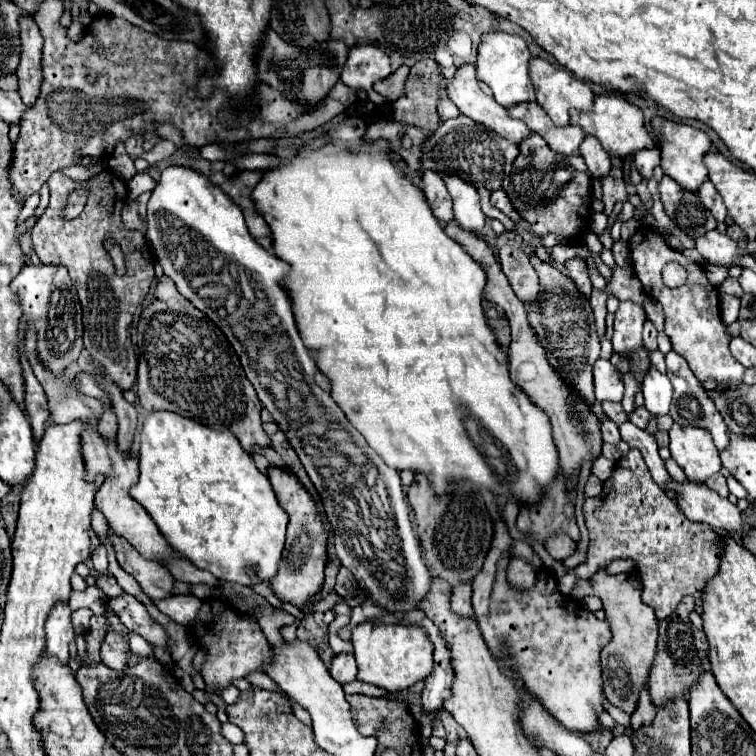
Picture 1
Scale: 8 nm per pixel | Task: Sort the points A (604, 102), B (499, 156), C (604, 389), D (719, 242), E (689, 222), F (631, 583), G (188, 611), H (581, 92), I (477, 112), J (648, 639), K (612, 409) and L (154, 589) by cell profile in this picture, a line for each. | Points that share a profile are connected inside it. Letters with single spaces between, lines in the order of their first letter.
A
B
C
D
E
F J
G
H
I
K
L

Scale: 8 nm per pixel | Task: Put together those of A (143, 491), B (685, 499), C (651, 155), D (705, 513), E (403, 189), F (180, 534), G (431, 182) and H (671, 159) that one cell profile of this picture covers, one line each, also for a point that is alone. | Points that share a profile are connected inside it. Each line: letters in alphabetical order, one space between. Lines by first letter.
A F
B D
C
E
G
H

